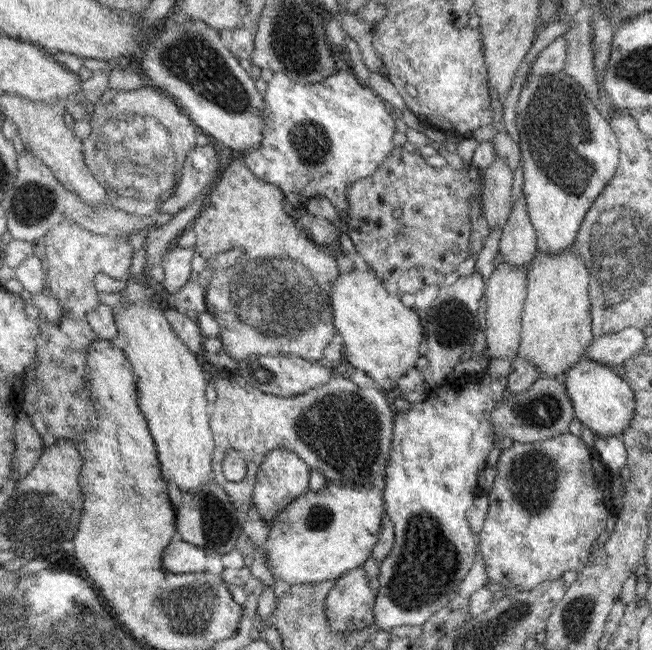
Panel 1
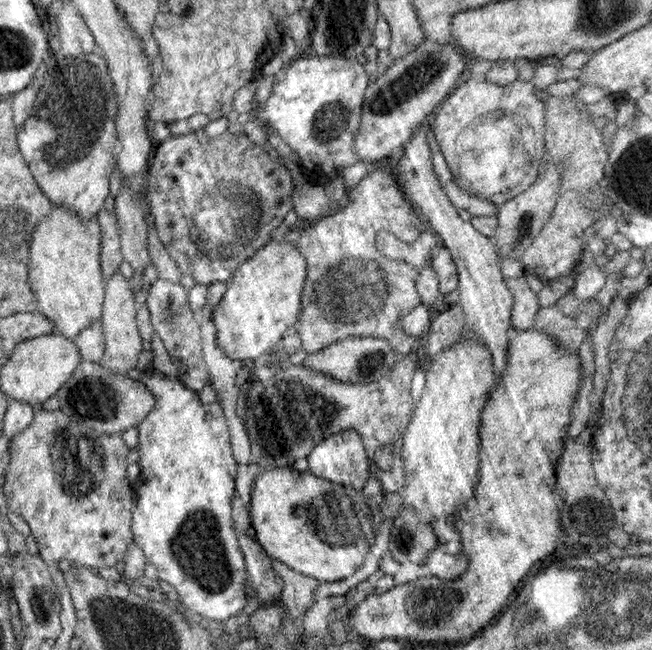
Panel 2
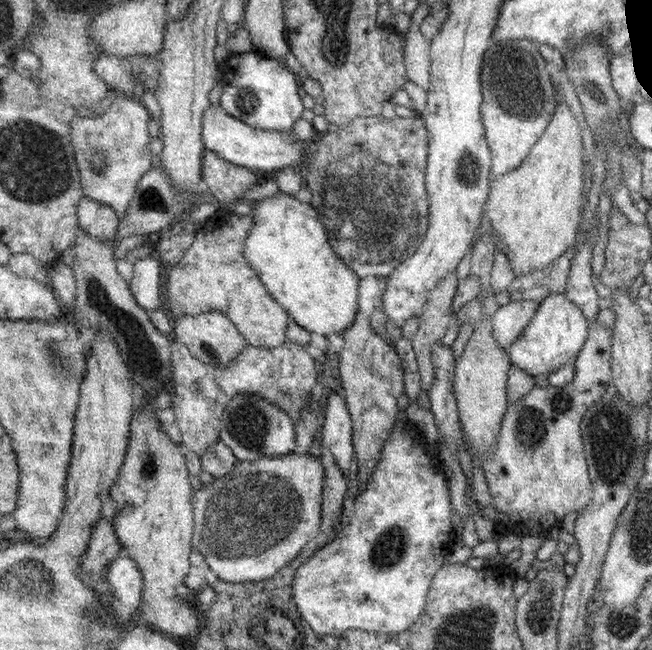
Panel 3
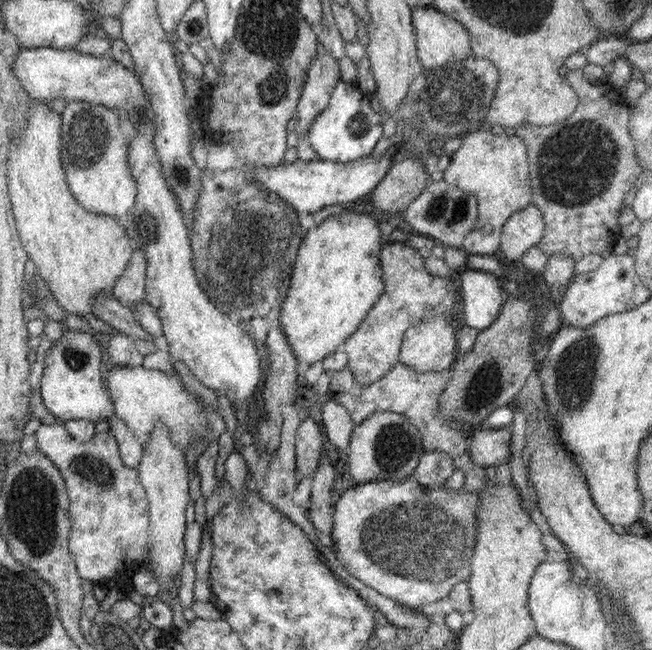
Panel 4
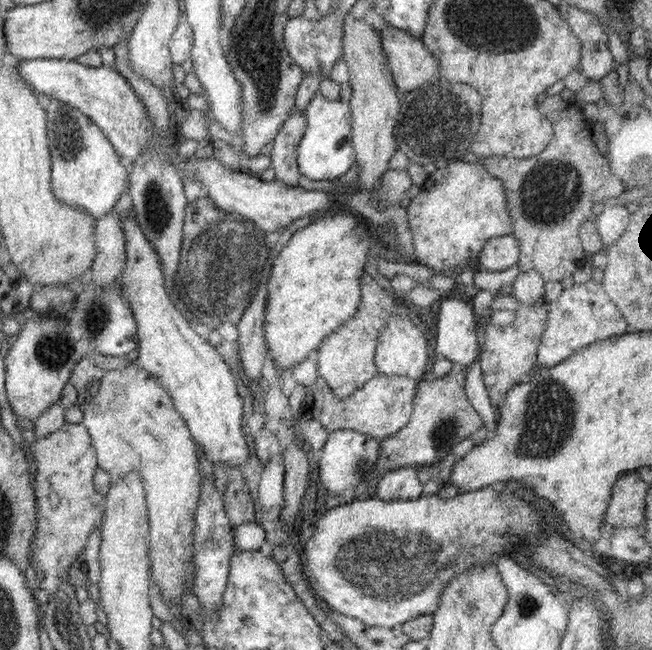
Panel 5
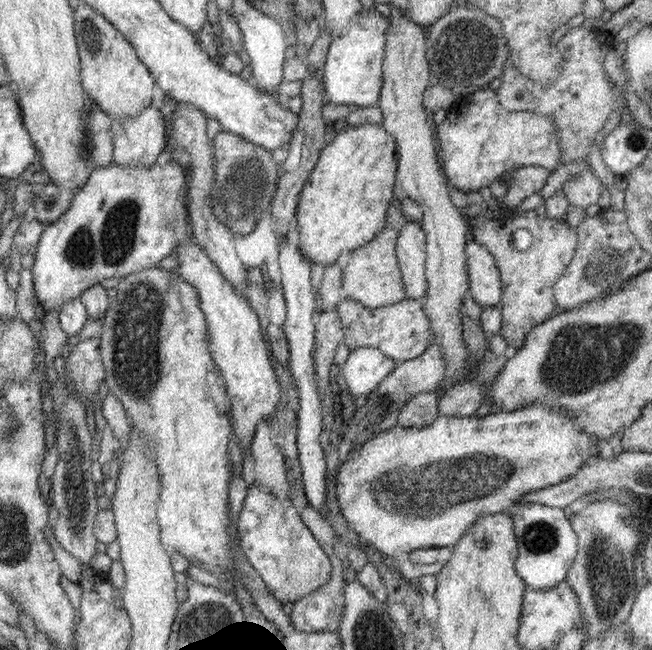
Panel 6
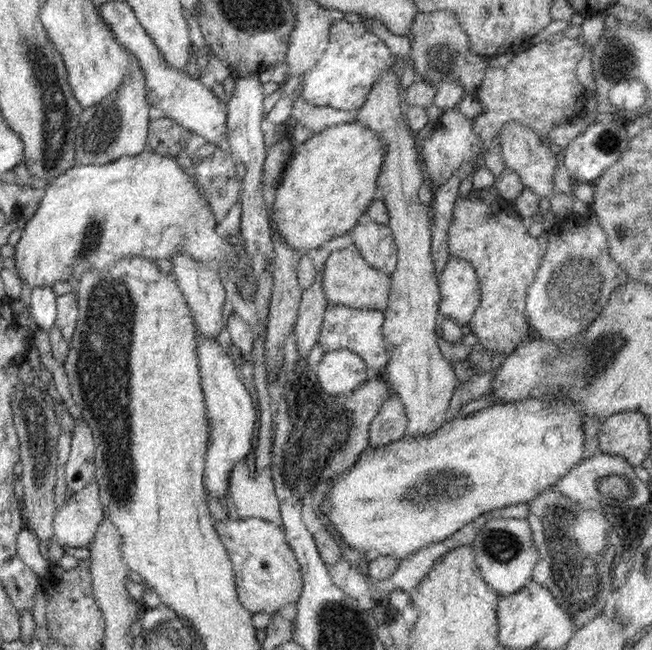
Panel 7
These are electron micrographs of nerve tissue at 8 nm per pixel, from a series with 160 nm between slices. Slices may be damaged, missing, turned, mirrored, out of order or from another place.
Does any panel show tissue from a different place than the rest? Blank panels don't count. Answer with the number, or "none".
none

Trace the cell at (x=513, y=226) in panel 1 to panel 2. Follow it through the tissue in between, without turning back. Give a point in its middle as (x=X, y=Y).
(x=111, y=254)

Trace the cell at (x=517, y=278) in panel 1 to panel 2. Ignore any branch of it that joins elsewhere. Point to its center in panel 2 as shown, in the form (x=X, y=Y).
(x=124, y=345)

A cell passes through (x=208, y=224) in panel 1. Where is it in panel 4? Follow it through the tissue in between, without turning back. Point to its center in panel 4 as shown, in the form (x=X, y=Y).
(x=412, y=294)

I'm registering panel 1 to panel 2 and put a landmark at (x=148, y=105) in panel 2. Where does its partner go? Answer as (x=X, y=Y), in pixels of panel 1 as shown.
(x=482, y=119)

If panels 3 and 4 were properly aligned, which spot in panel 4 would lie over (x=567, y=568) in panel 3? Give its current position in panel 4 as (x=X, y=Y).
(x=94, y=633)

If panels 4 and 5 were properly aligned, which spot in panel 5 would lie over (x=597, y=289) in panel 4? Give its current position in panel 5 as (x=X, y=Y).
(x=568, y=320)

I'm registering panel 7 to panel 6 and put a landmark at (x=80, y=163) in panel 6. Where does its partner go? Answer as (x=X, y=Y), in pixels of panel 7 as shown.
(x=52, y=172)

